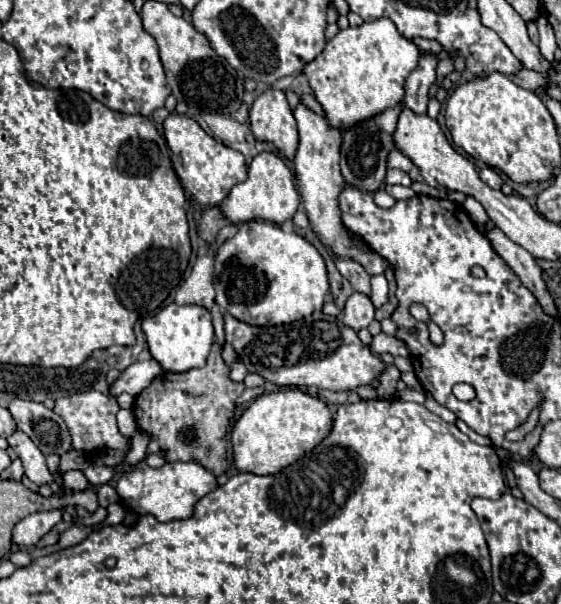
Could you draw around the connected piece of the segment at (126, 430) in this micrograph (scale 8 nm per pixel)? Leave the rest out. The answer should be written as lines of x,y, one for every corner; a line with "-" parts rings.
121,410
117,414
117,422
119,422
119,430
121,430
123,436
131,438
137,432
137,422
135,422
135,416
133,416
133,410

